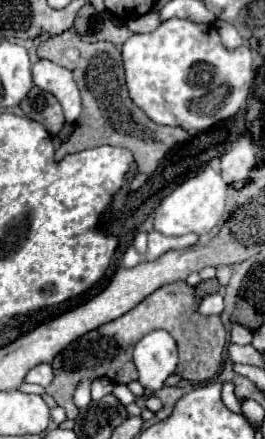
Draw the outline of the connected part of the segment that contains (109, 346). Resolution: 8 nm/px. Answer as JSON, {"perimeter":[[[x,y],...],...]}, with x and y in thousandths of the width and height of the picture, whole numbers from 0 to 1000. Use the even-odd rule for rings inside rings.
{"perimeter":[[[657,642],[596,656],[581,670],[543,679],[513,702],[468,720],[347,752],[242,793],[196,825],[204,866],[174,893],[234,925],[257,943],[257,957],[279,957],[287,943],[264,943],[264,907],[287,884],[294,861],[408,861],[430,875],[483,875],[513,866],[513,834],[498,825],[498,793],[513,779],[574,752],[626,752],[672,784],[672,852],[725,870],[777,870],[838,838],[838,797],[853,788],[853,752],[830,733],[830,720],[747,715],[755,679],[740,679],[732,656],[694,642]]]}

